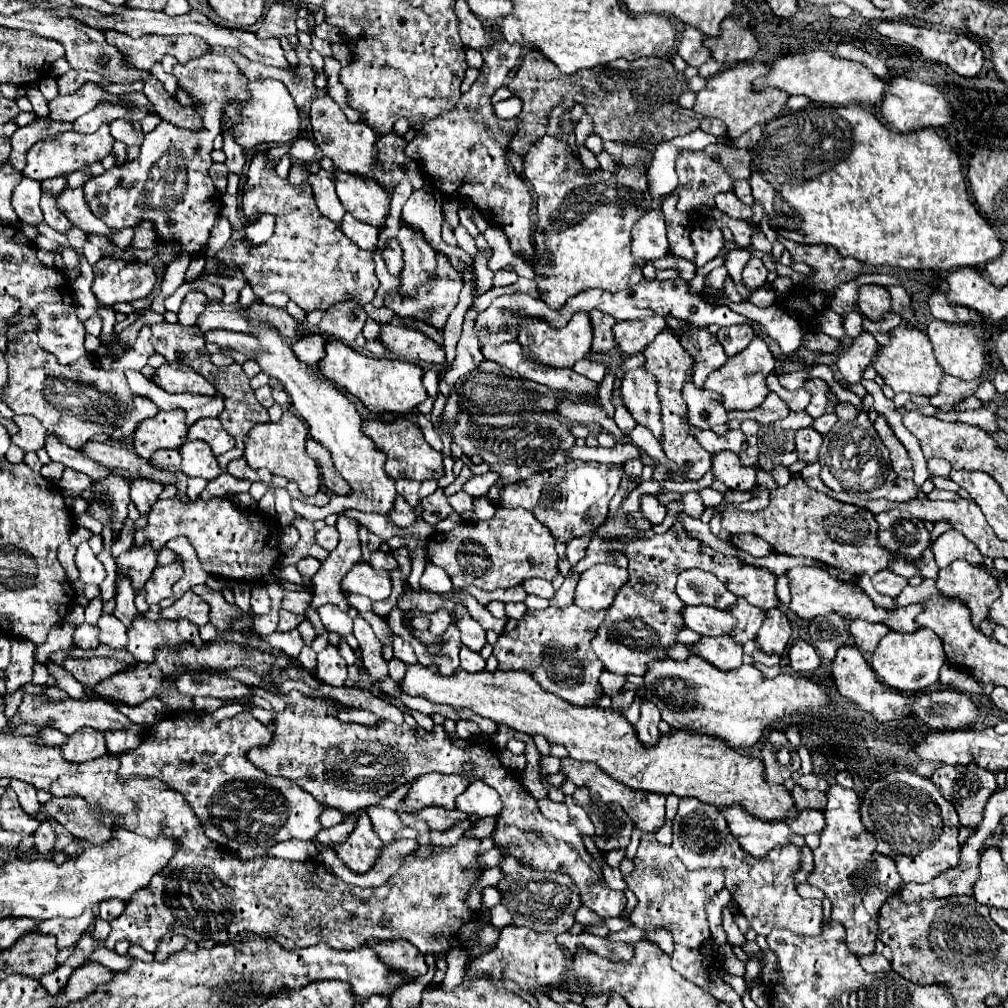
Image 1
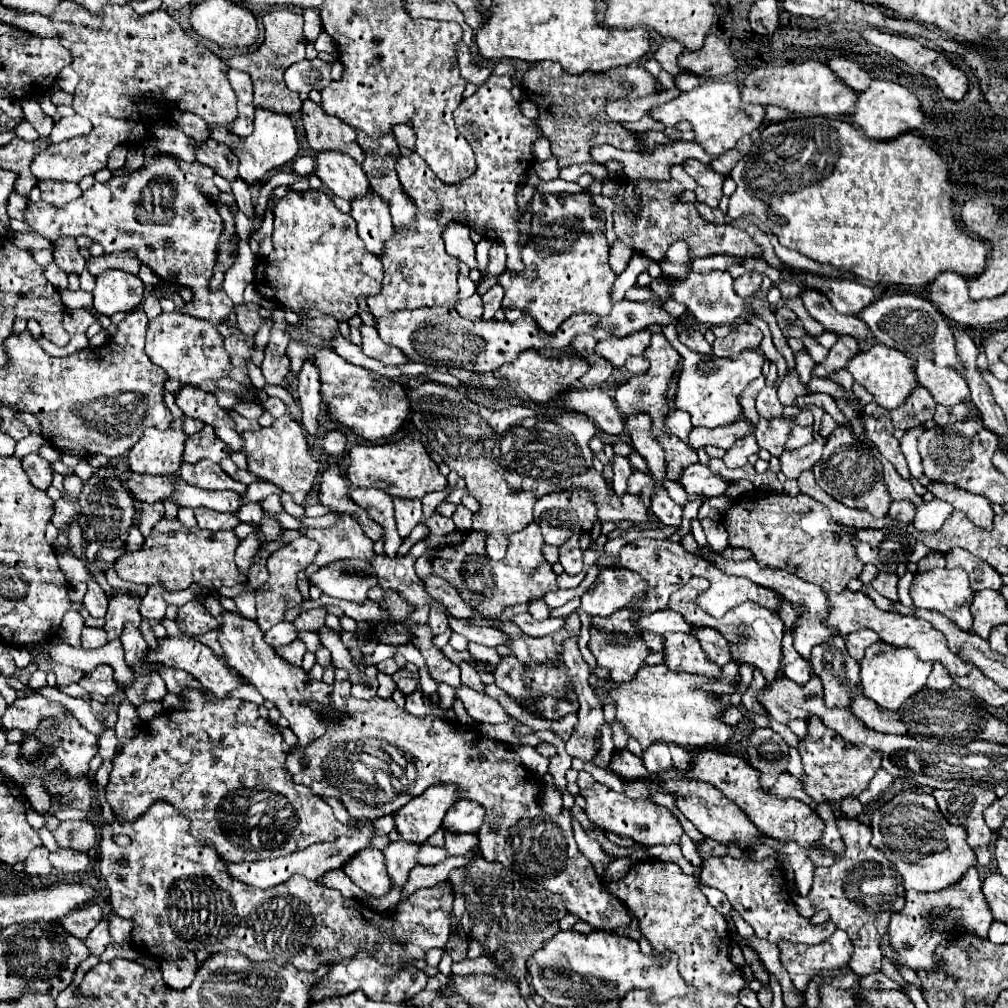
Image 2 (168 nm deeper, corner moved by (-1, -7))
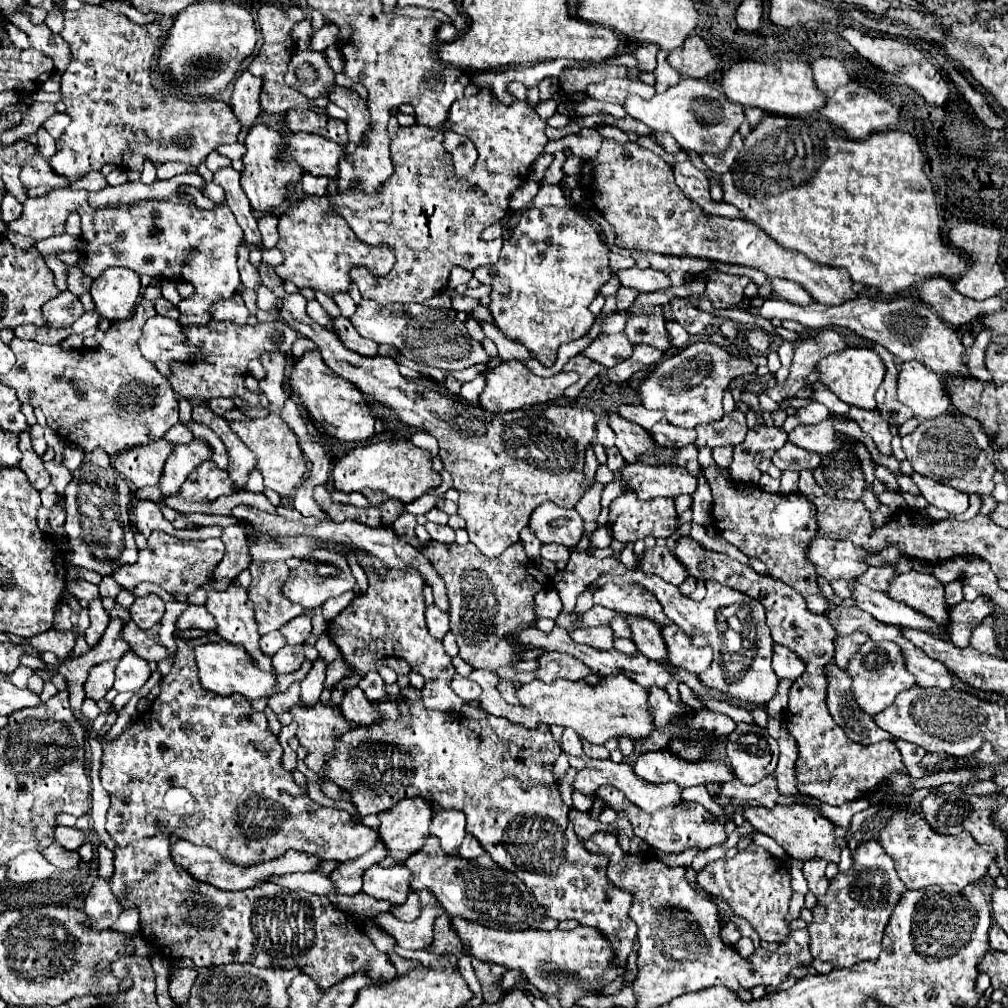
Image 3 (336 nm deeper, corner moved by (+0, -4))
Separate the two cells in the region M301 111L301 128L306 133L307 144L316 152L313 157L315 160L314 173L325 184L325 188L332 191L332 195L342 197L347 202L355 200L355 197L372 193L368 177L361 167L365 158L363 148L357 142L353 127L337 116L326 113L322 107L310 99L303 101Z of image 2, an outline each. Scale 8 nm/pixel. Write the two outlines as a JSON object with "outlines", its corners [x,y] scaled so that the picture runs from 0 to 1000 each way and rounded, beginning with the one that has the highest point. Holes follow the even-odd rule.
{"outlines":[[[[308,98],[301,100],[299,110],[299,127],[304,132],[305,143],[313,152],[334,148],[351,156],[351,159],[356,162],[361,160],[360,147],[354,141],[350,126],[334,115],[323,112],[319,106]]],[[[324,148],[321,151],[315,150],[311,158],[313,175],[322,183],[323,188],[329,189],[329,193],[348,200],[352,195],[370,190],[358,162],[351,159],[351,156],[334,148]]]]}

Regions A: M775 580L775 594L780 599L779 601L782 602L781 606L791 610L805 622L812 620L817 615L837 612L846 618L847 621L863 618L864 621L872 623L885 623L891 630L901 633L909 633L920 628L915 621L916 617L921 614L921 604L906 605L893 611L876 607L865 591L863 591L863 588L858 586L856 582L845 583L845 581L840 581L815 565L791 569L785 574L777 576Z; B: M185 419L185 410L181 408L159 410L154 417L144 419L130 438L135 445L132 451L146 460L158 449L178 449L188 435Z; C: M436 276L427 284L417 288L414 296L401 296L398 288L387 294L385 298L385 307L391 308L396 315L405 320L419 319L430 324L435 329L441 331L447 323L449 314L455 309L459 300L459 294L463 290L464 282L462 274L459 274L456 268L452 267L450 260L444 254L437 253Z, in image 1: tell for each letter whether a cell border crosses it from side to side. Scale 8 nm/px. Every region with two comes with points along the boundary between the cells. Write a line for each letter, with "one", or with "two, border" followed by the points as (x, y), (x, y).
A: two, border (786, 573), (790, 591), (788, 608)
B: one
C: one

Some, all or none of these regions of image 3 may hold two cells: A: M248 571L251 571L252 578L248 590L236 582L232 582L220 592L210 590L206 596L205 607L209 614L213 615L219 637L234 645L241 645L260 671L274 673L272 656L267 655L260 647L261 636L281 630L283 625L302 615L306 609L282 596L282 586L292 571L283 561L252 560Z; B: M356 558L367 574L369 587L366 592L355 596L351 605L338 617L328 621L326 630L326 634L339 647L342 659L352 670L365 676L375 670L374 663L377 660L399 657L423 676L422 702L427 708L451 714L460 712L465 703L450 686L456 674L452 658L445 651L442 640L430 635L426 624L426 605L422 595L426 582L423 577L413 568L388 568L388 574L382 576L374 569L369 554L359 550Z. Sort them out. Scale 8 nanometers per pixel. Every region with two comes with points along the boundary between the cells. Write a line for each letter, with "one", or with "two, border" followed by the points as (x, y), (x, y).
A: two, border (247, 590), (247, 596), (253, 606), (253, 616), (257, 630), (261, 635)
B: one

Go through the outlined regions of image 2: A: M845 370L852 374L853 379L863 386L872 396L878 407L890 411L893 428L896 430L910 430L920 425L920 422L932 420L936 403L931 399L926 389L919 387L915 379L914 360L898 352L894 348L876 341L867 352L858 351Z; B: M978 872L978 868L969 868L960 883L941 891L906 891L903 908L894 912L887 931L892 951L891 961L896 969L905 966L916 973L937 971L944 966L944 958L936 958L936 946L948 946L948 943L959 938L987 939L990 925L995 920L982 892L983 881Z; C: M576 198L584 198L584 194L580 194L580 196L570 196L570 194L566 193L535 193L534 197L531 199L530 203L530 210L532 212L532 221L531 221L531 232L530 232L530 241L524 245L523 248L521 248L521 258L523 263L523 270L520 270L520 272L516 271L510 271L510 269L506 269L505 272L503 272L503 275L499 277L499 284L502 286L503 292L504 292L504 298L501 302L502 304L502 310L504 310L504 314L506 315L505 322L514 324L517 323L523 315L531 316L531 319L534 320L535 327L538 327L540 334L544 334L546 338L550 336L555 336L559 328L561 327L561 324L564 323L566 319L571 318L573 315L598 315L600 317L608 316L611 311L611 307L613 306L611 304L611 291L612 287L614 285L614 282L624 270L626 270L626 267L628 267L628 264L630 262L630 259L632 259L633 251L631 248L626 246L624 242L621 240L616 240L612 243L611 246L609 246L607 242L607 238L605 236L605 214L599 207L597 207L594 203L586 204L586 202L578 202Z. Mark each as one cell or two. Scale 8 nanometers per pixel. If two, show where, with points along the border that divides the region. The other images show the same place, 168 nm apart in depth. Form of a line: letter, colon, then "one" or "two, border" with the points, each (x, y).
A: two, border (918, 386), (904, 400), (890, 411)
B: one
C: two, border (609, 246), (608, 265), (616, 276)

